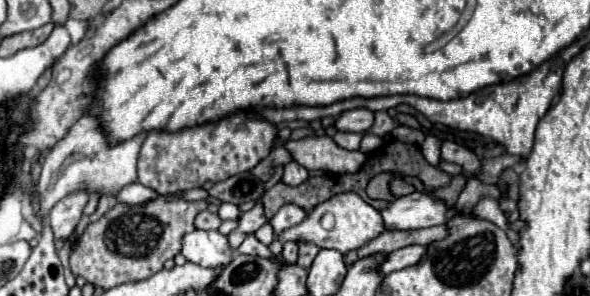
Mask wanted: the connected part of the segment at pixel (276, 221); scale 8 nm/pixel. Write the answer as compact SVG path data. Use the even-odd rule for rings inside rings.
M283 205L283 207L273 215L273 219L271 219L269 223L273 225L275 233L281 233L283 229L289 229L289 227L301 223L305 215L307 215L305 209L299 207L299 205Z

